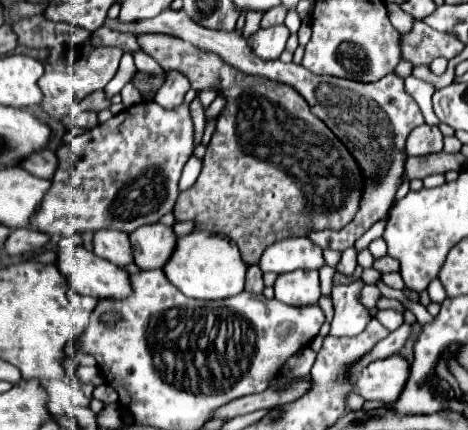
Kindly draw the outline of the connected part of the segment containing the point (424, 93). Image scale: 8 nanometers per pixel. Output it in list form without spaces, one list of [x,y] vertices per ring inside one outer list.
[[[408,76],[408,78],[404,80],[404,84],[406,84],[406,92],[408,92],[408,94],[416,100],[416,104],[420,106],[420,110],[422,110],[422,114],[424,114],[424,120],[426,120],[428,124],[438,126],[440,120],[436,118],[436,114],[434,114],[434,110],[432,110],[432,100],[430,100],[432,94],[434,94],[434,88],[428,86],[426,82],[414,78],[414,76]]]

